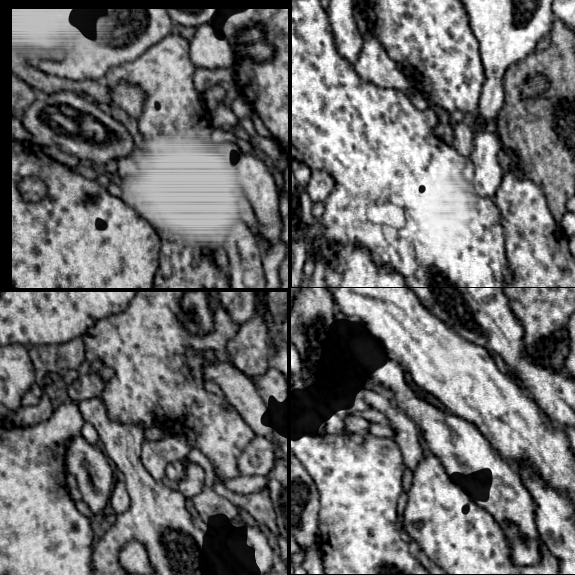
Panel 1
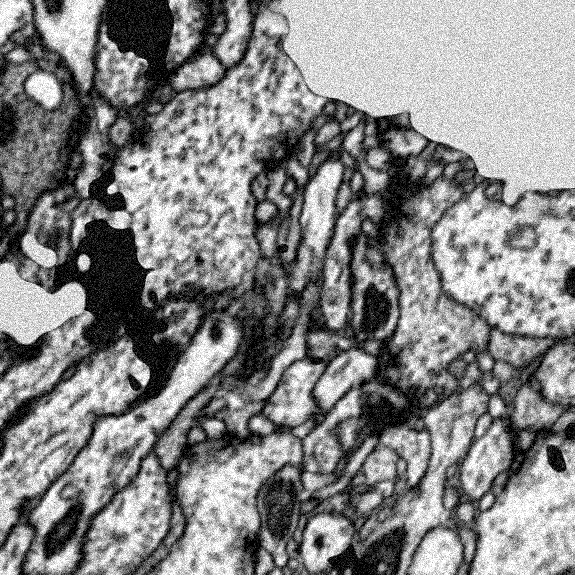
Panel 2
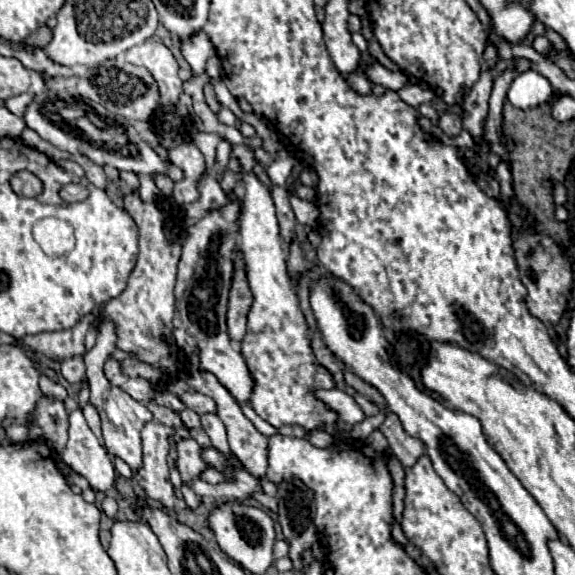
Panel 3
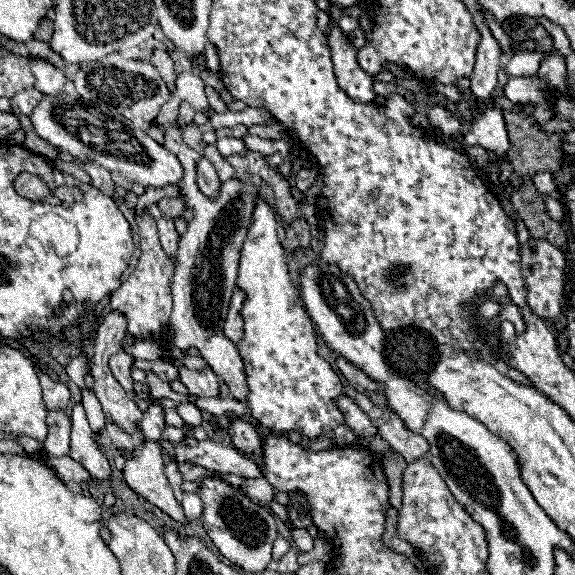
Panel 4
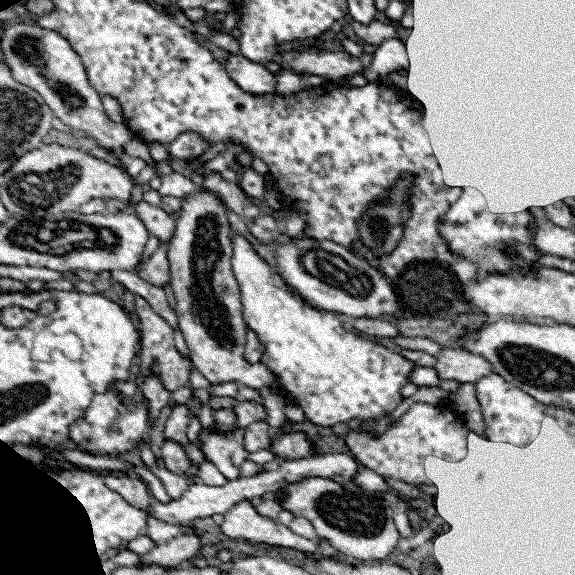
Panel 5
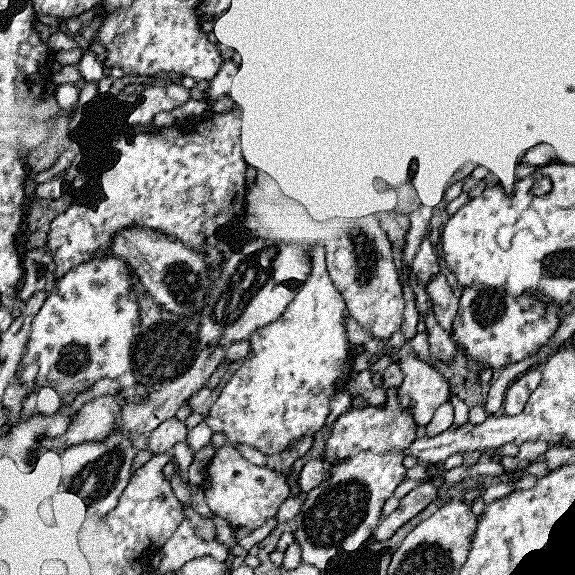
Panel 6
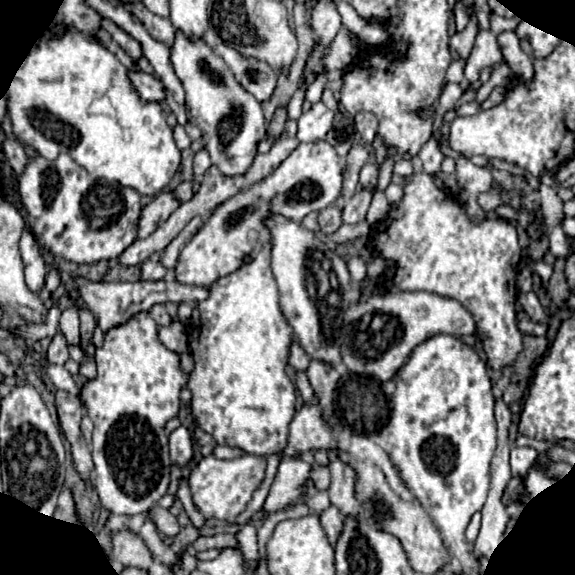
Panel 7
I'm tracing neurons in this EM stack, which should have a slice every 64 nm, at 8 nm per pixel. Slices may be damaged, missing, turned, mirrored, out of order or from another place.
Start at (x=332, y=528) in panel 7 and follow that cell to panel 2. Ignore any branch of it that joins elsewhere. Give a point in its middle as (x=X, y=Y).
(x=169, y=448)

